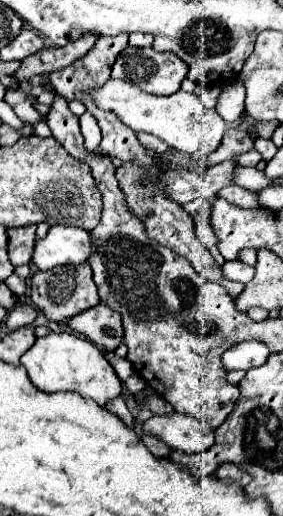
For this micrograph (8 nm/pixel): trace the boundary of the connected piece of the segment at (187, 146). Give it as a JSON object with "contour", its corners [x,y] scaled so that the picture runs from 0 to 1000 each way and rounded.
{"contour":[[[389,153],[360,172],[325,176],[325,184],[353,211],[410,219],[473,254],[551,262],[572,273],[587,273],[601,285],[700,300],[700,304],[728,304],[735,297],[763,293],[799,254],[799,238],[763,219],[763,211],[721,207],[707,188],[686,180],[622,176],[615,184],[594,184],[594,188],[551,188],[551,184],[523,184],[495,176],[481,165],[452,157]]]}

